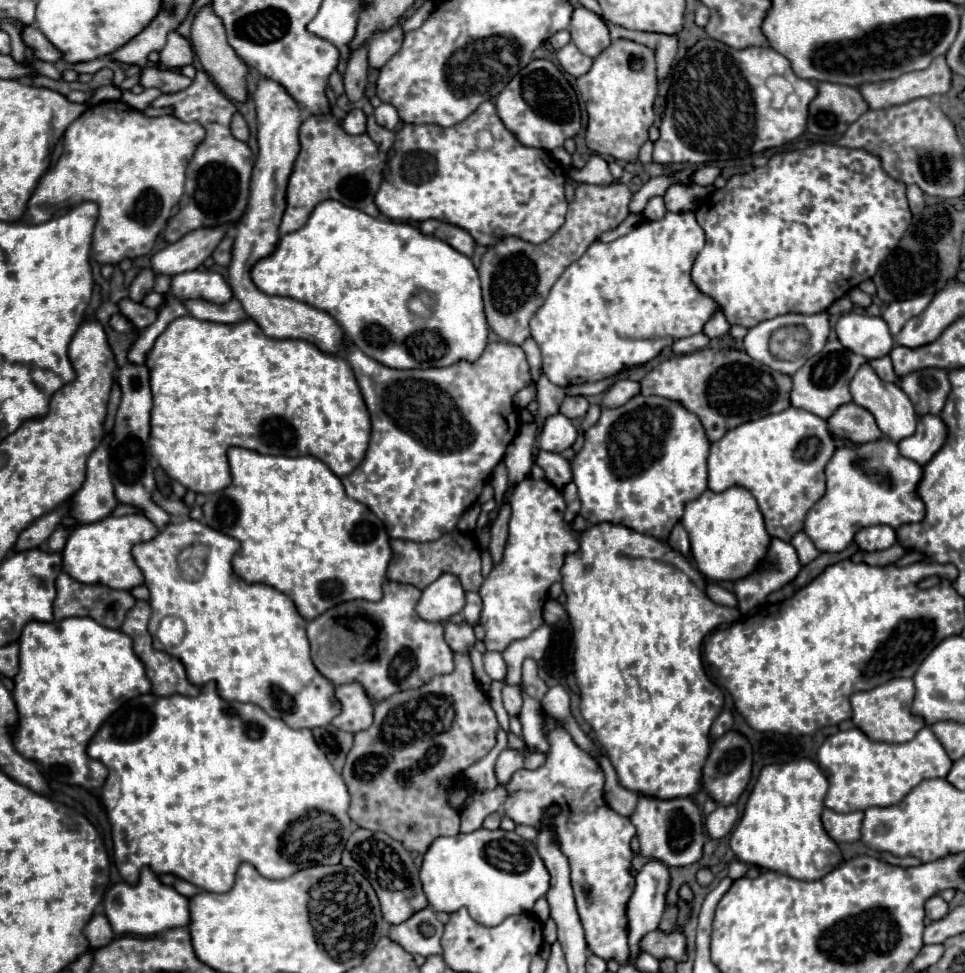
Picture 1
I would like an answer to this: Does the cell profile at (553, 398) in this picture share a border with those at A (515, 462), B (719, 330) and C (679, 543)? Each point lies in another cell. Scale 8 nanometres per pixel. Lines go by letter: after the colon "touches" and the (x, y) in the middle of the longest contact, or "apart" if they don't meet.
A: touches (536, 418)
B: apart
C: apart

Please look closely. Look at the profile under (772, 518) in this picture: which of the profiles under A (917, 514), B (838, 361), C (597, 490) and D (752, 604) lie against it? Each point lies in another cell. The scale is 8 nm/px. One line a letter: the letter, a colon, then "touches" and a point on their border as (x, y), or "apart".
A: touches (824, 488)
B: touches (809, 411)
C: touches (706, 466)
D: touches (780, 539)

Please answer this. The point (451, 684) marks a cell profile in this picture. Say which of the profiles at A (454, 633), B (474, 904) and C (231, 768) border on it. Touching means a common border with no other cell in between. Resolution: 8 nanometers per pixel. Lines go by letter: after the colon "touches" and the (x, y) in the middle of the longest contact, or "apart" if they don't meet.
A: touches (461, 651)
B: touches (439, 837)
C: touches (350, 799)

